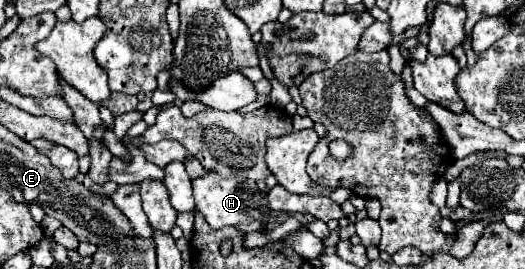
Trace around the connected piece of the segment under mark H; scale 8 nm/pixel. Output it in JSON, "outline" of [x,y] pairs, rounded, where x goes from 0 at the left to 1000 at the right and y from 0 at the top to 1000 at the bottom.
{"outline":[[[394,643],[394,658],[368,673],[368,732],[375,784],[390,807],[402,851],[444,836],[463,874],[470,874],[482,859],[501,859],[512,829],[516,777],[509,770],[509,717],[493,710],[490,680],[478,665],[463,665],[463,658],[425,665],[413,643]]]}

